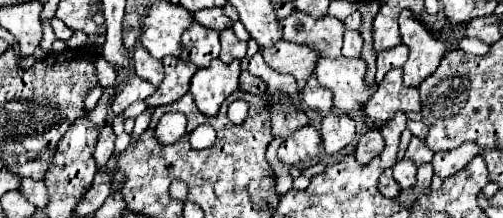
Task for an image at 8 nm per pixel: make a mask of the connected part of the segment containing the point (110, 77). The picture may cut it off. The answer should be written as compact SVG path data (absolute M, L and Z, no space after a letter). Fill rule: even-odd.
M102 57L96 61L96 73L98 73L98 81L100 81L100 85L102 85L104 89L118 85L118 81L116 81L118 75L116 75L114 67L112 67L112 65L106 65L106 61L104 61Z

